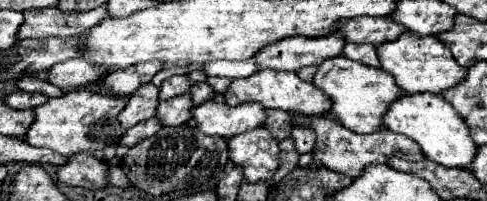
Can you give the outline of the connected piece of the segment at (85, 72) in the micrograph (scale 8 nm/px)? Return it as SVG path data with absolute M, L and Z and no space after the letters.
M73 58L49 68L47 80L63 90L73 90L79 86L87 86L91 82L97 82L107 72L109 72L107 68L97 68L95 64L87 64L83 58Z

